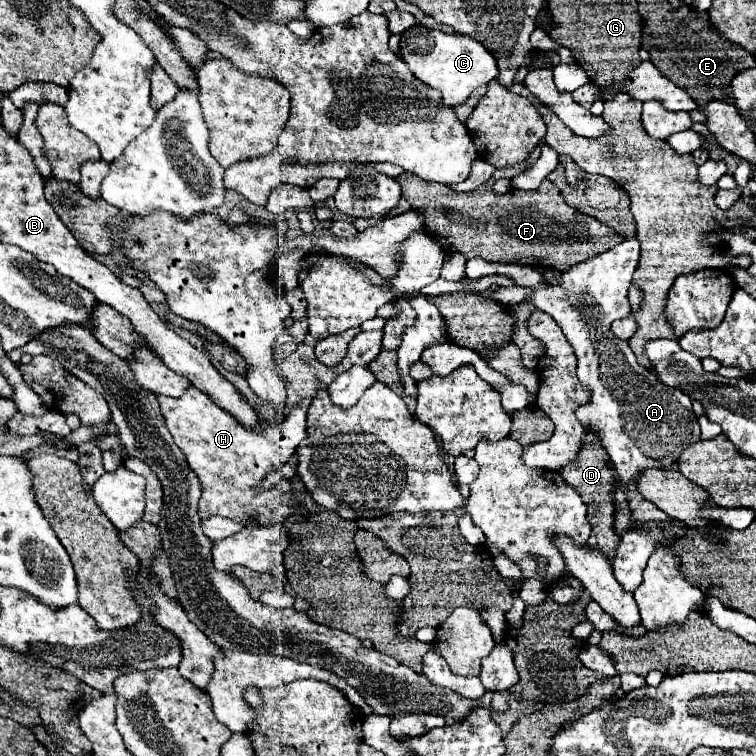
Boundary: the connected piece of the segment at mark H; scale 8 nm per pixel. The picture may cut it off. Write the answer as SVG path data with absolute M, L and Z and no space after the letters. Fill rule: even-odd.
M188 388L180 398L158 396L158 404L166 428L202 484L198 504L201 519L218 515L242 522L244 526L268 526L290 516L288 508L292 504L292 494L288 482L280 482L268 492L256 492L256 486L268 472L274 472L288 462L298 444L306 438L306 412L310 408L310 398L302 398L292 406L280 426L268 424L268 428L246 428L238 424L238 420L228 416L224 408L198 388Z

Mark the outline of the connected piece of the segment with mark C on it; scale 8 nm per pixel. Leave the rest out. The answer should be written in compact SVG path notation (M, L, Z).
M420 24L400 34L400 56L418 80L442 94L442 104L446 104L446 108L464 104L478 86L488 84L498 76L494 56L480 42L458 34L448 36Z

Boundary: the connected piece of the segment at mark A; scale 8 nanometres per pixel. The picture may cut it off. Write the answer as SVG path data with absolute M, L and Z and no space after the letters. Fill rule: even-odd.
M624 238L618 246L610 248L608 252L598 254L598 256L594 256L586 262L580 262L580 264L572 266L570 270L562 272L562 278L554 284L546 282L542 278L542 272L532 266L500 264L500 262L488 264L482 258L468 260L468 278L482 278L488 274L504 274L504 276L514 278L514 282L518 286L530 286L534 290L534 294L530 294L526 300L532 302L538 310L550 314L556 320L556 324L562 328L568 342L572 344L576 358L578 358L578 378L582 380L582 384L586 384L586 388L590 388L590 400L576 408L576 416L578 416L578 420L582 420L582 424L586 424L588 434L594 434L596 438L600 438L600 444L608 452L608 456L618 472L618 478L622 482L622 488L628 492L628 502L634 512L634 516L632 516L634 526L640 526L650 520L666 520L668 518L662 510L658 510L654 504L650 504L648 500L644 500L638 494L638 488L634 484L634 476L638 472L642 472L644 468L670 468L670 464L676 462L678 456L682 454L682 448L688 448L690 444L696 444L700 440L700 428L698 428L698 420L692 412L692 400L682 390L662 384L652 370L640 366L636 362L636 356L630 350L628 342L616 338L610 330L610 324L614 320L630 314L630 304L628 304L626 296L628 296L628 286L630 286L632 274L638 266L638 258L640 258L638 240Z

